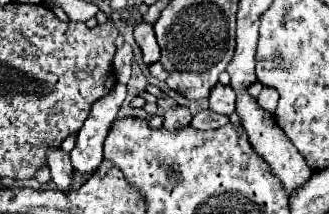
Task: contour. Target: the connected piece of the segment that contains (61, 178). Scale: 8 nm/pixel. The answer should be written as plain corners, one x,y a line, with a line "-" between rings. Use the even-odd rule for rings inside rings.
61,147
47,149
47,167
51,169
51,179
61,191
71,189
73,183
73,165
69,159
69,153
65,153

